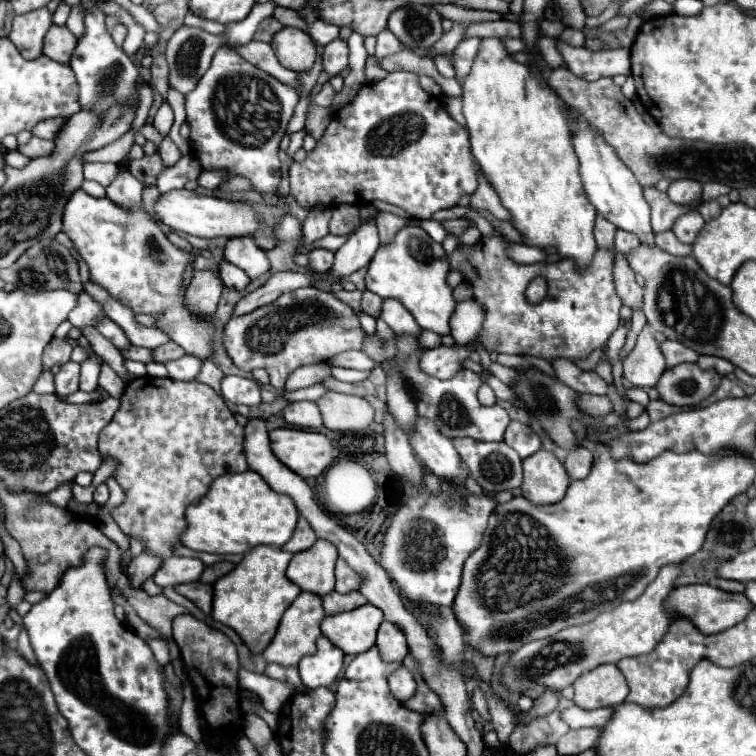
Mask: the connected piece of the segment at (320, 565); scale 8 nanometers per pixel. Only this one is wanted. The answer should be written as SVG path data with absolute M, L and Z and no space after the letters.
M318 540L312 548L296 552L288 564L286 576L302 590L326 596L334 590L334 562L338 558L336 546Z

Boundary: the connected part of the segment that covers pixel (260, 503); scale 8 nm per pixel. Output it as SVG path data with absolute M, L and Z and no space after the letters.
M246 470L242 474L224 474L224 476L216 478L212 482L208 494L198 504L186 508L186 520L188 520L188 528L182 536L184 546L188 546L196 552L208 552L208 554L244 554L258 544L282 546L284 542L288 542L296 528L298 512L296 512L292 498L288 498L280 492L274 492L258 472Z

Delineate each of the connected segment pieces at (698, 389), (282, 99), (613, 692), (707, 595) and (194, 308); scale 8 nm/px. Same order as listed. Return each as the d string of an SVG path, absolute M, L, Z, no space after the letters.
M680 364L666 370L656 388L668 404L696 406L720 386L720 380L722 376L716 370L702 370L698 364Z
M222 46L216 50L208 72L200 78L200 84L186 96L186 114L190 122L190 140L194 156L202 162L206 170L226 168L228 176L240 174L252 180L258 192L274 194L280 182L280 160L278 160L278 144L286 134L288 120L294 114L294 106L298 104L296 90L288 90L282 82L276 82L270 74L264 74L244 58L240 58L234 50Z
M602 664L574 682L574 704L584 710L610 708L628 696L628 684L614 664Z
M692 584L672 590L668 596L668 610L676 610L676 618L690 618L702 634L718 634L720 630L742 622L748 616L748 610L752 610L752 604L744 594L730 594L708 584Z
M194 272L194 278L184 294L184 306L188 306L188 310L200 318L210 318L216 310L220 294L222 282L218 278L218 272Z

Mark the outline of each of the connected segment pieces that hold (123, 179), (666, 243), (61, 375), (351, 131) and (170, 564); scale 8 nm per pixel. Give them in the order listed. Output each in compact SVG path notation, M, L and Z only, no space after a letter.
M122 168L116 180L106 188L106 196L120 208L136 210L142 204L142 184L126 168Z
M664 230L664 232L658 232L654 234L656 236L656 246L660 246L662 250L674 254L674 256L688 256L692 252L692 246L690 244L682 244L672 230Z
M66 362L62 364L60 372L54 376L54 386L56 394L60 398L66 398L78 390L78 378L80 378L80 364L76 362Z
M392 72L380 82L364 84L352 102L336 110L316 148L308 152L306 160L290 166L290 194L296 202L310 210L318 204L340 206L382 200L404 208L410 216L426 220L436 210L454 206L462 196L474 194L478 188L476 162L470 152L468 128L458 124L442 106L440 100L424 92L418 76L412 72Z
M172 556L158 568L158 572L154 574L154 582L162 588L184 584L184 582L196 582L204 572L204 568L206 566L198 558Z

